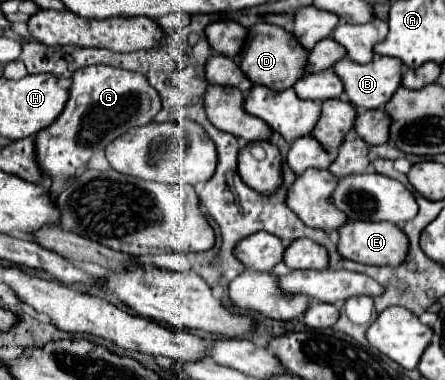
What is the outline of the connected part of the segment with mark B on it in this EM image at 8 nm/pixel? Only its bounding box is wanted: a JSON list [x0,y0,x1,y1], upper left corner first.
[333,56,403,108]

